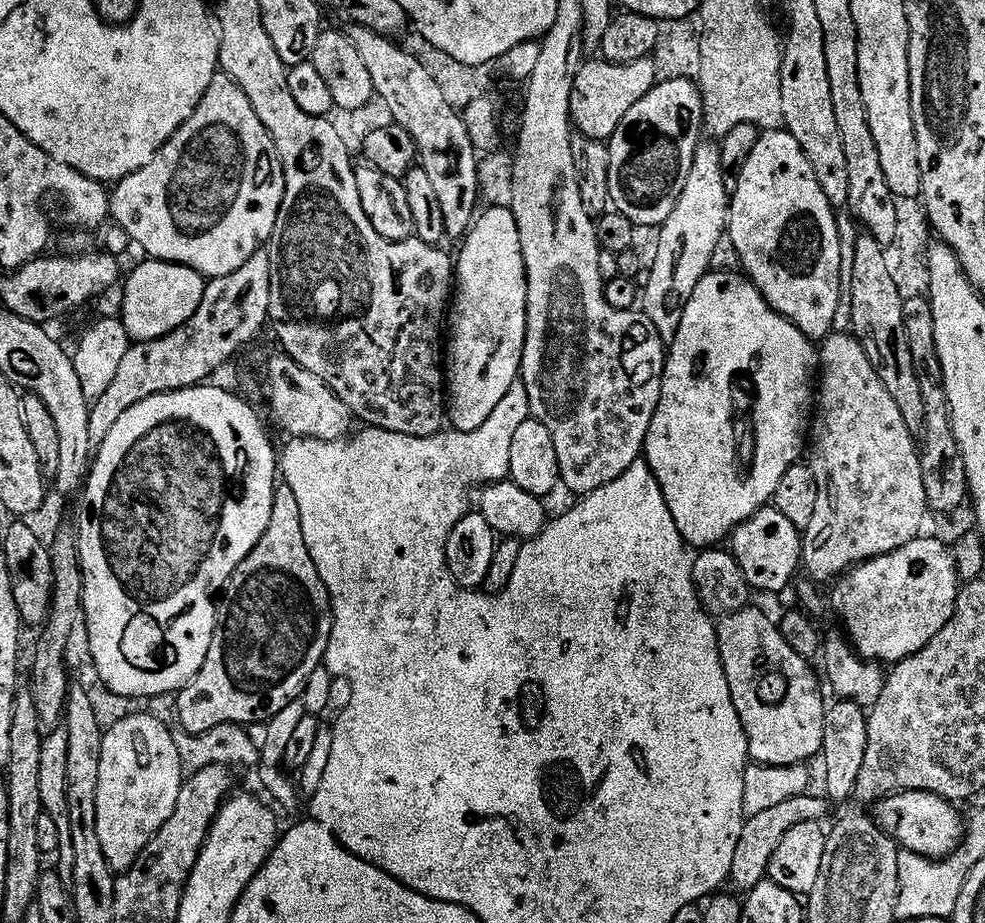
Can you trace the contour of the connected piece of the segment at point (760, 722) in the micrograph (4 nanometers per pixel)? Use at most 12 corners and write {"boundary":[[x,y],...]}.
{"boundary":[[752,606],[718,624],[755,763],[821,755],[809,661]]}

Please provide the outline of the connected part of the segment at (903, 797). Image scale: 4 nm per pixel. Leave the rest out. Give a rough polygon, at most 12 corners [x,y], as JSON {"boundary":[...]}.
{"boundary":[[896,792],[874,818],[897,845],[942,860],[962,836],[951,801]]}

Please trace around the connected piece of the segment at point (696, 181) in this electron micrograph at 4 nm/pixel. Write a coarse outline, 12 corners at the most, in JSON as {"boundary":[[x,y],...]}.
{"boundary":[[702,142],[659,229],[642,308],[665,341],[725,239],[730,188]]}

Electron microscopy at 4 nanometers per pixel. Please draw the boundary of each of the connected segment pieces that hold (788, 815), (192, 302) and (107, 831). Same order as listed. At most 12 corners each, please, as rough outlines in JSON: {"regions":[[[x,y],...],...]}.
{"regions":[[[805,794],[749,817],[730,884],[747,894],[766,879],[782,838],[819,823],[829,801]],[[145,259],[122,284],[122,319],[136,342],[186,324],[205,277]],[[152,716],[103,733],[96,829],[129,872],[174,812],[182,748]]]}

